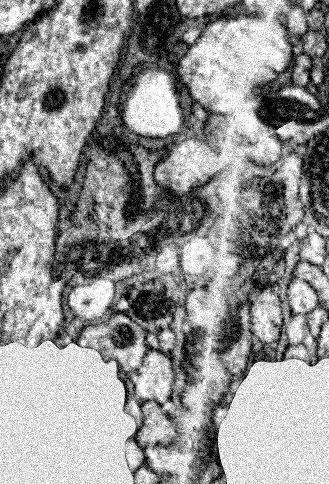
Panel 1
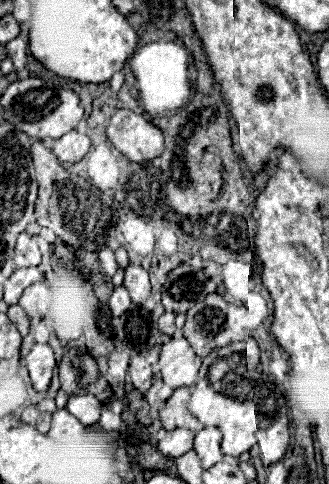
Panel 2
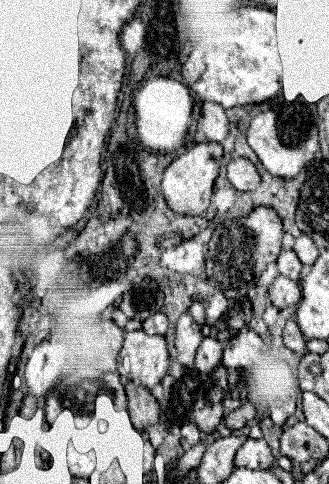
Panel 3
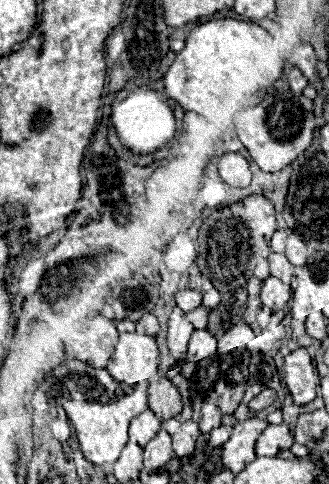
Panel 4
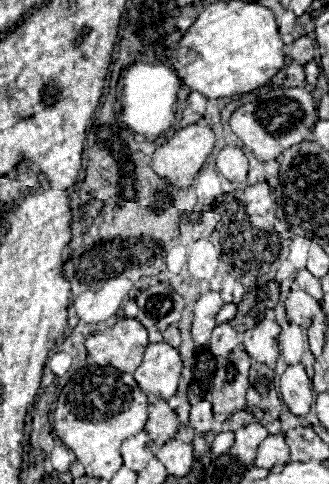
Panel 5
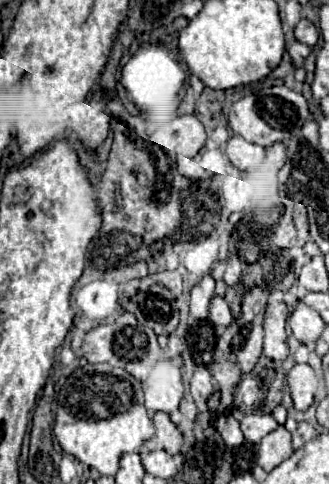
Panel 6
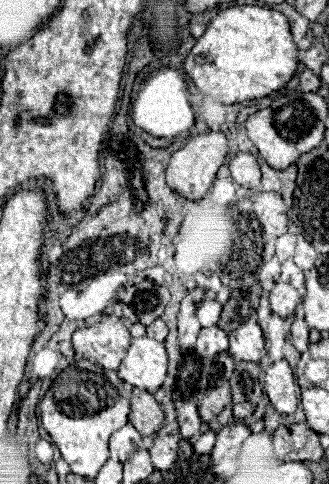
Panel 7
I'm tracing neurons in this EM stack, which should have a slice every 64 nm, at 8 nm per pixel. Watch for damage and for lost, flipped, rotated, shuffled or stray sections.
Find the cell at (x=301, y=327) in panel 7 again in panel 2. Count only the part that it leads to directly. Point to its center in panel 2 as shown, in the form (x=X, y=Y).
(x=17, y=317)

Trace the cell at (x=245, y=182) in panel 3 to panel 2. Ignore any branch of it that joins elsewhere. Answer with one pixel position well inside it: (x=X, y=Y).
(x=72, y=147)

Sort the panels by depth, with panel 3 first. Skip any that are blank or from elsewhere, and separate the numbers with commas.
3, 4, 7, 5, 1, 2, 6

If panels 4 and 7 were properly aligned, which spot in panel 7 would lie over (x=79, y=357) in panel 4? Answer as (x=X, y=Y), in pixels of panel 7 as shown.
(x=89, y=359)

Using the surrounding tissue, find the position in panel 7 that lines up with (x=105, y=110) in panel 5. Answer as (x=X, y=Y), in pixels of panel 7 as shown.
(x=119, y=114)

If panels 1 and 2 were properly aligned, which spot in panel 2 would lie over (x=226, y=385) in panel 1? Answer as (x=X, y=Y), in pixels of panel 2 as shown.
(x=111, y=385)

